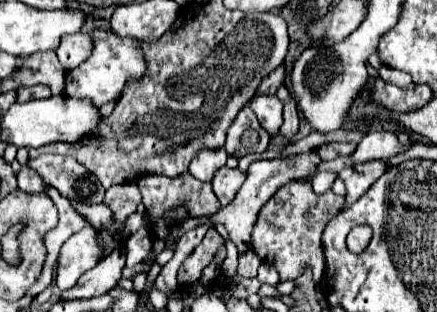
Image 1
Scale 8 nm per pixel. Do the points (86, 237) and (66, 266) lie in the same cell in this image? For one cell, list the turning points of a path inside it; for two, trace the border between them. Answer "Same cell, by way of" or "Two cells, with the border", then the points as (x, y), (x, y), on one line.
Same cell, by way of (76, 250)

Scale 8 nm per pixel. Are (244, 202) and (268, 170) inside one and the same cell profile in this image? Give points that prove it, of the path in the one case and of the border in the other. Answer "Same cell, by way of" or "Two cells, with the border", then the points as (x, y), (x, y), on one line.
Same cell, by way of (245, 197)

